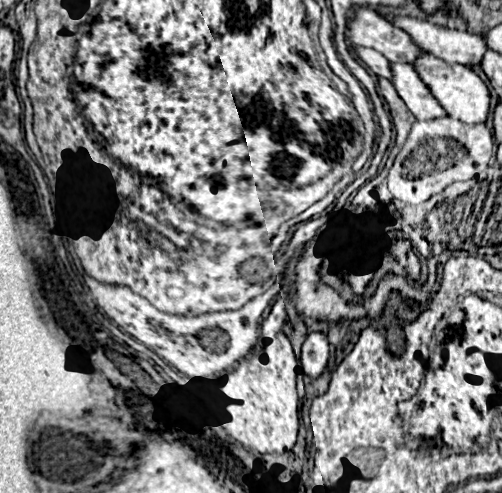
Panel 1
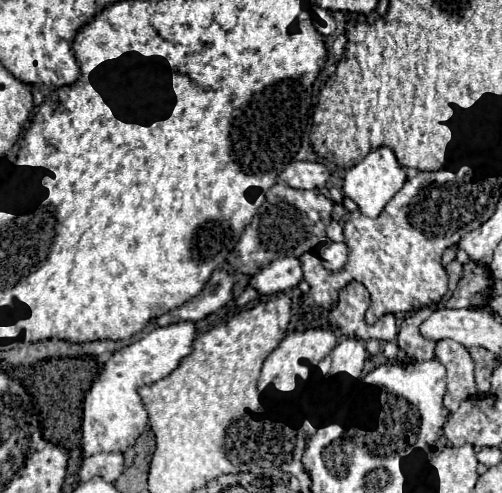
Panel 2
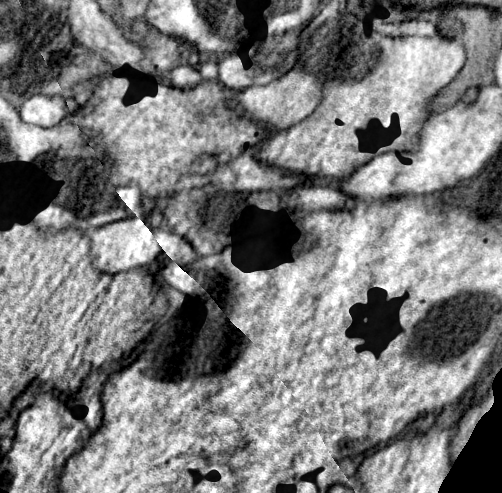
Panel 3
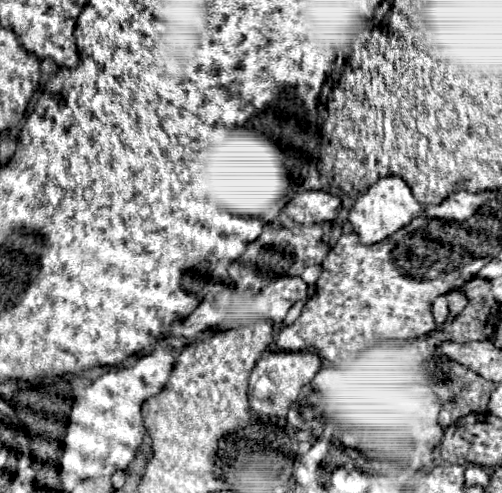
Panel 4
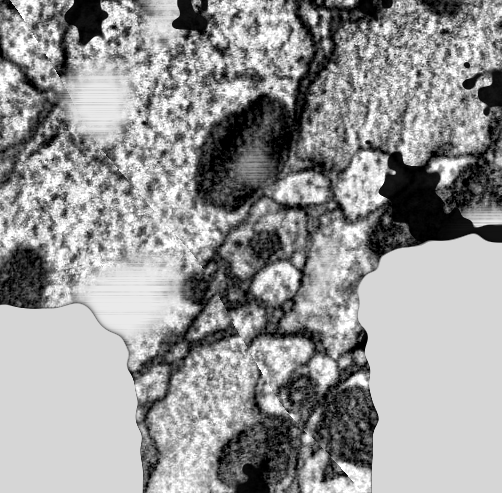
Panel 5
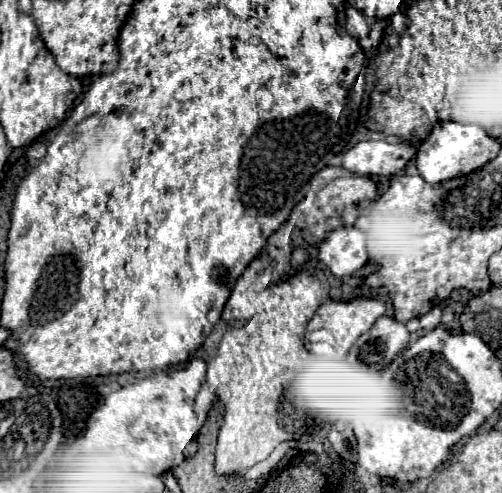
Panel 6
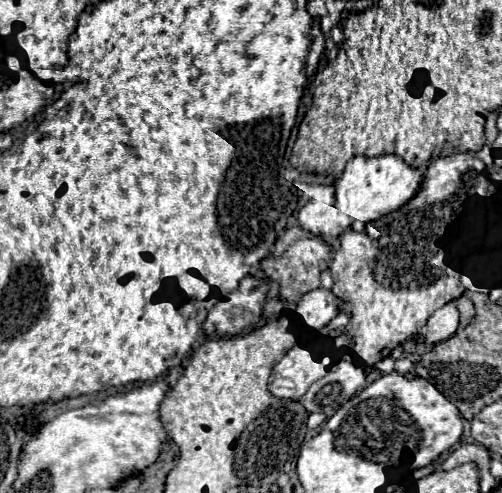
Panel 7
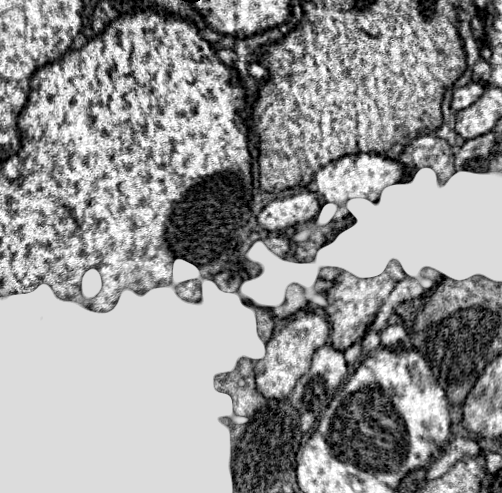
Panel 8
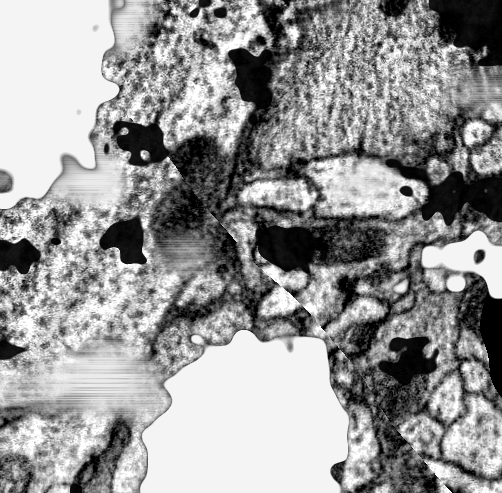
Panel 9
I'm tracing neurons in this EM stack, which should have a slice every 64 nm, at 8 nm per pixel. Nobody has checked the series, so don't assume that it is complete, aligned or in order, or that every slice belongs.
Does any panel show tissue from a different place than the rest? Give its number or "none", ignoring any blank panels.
1

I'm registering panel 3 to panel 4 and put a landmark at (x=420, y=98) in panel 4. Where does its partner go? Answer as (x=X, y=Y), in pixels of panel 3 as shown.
(x=31, y=314)

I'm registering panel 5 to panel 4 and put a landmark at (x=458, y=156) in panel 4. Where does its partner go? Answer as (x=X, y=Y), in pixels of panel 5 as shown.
(x=443, y=125)

